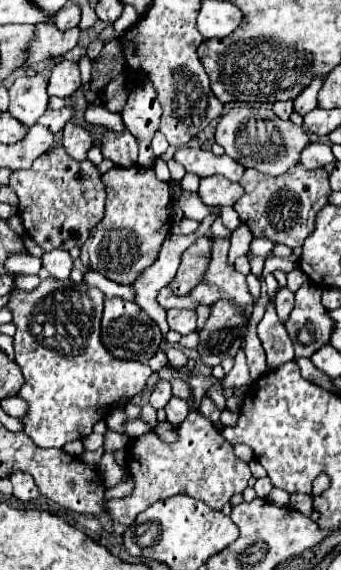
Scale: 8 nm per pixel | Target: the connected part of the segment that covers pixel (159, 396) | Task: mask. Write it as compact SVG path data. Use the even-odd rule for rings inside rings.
M159 380L155 384L155 390L151 392L151 398L149 398L151 406L153 408L163 408L169 402L169 398L171 398L171 384L167 380Z

